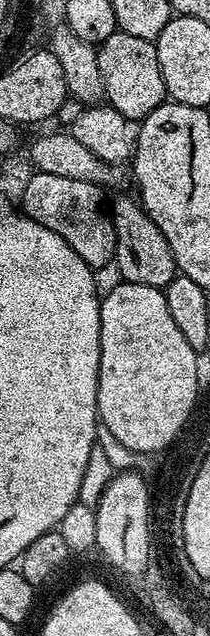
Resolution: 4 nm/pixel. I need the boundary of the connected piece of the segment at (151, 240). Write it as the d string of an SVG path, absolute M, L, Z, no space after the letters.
M133 195L122 196L115 204L112 204L112 219L114 233L116 234L116 250L113 263L118 264L118 272L123 281L128 284L143 284L153 288L165 289L179 275L178 264L174 261L172 250L160 234L156 222L145 210L141 203Z

